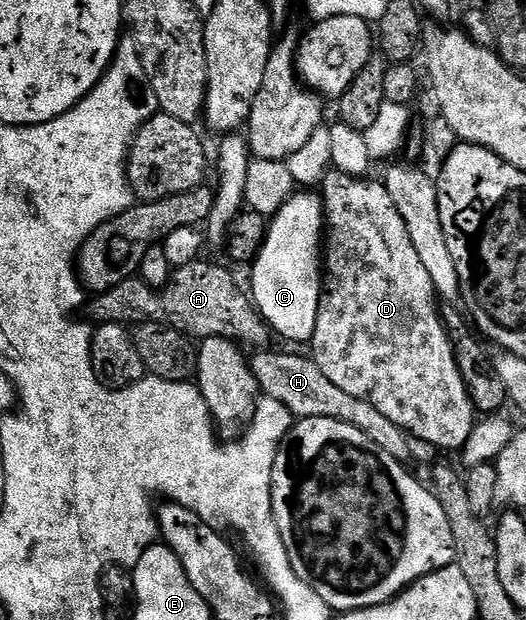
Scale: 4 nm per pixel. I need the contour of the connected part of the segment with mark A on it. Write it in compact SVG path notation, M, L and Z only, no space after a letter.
M199 260L177 267L166 284L157 288L143 282L138 276L124 280L116 284L116 288L89 299L89 317L98 324L156 322L159 326L179 330L191 340L231 338L248 348L268 345L272 331L258 313L251 295L243 287L243 291L238 287L237 280L224 267L206 261Z

